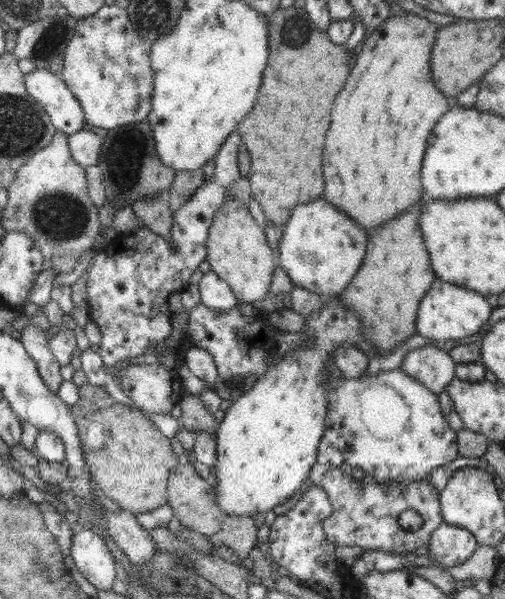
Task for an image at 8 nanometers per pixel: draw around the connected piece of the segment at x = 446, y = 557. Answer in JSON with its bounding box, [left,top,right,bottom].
[430,521,478,569]

